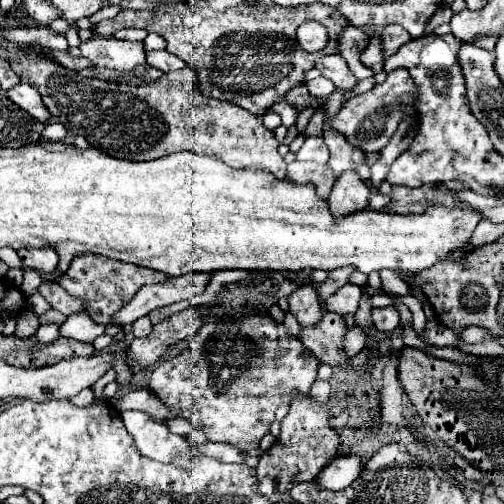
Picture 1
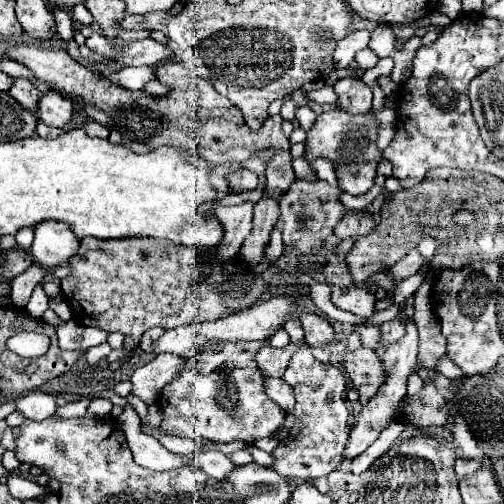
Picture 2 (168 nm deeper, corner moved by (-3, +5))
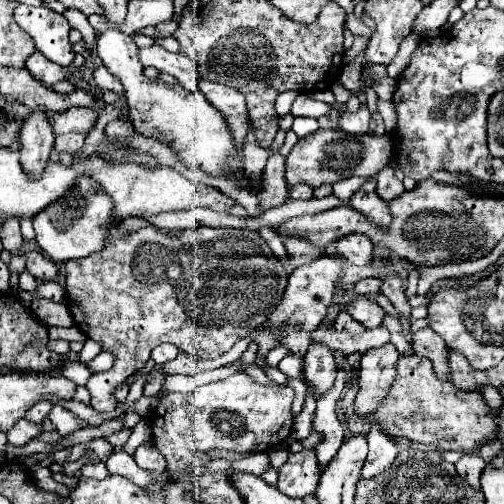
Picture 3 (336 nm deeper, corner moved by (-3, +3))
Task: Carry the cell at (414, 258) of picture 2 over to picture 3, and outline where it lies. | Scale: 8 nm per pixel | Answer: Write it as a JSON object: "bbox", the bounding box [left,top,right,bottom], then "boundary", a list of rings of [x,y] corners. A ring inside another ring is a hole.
{"bbox":[354,277,380,295],"boundary":[[[366,277],[354,285],[356,295],[374,295],[380,291],[380,279],[378,277]]]}

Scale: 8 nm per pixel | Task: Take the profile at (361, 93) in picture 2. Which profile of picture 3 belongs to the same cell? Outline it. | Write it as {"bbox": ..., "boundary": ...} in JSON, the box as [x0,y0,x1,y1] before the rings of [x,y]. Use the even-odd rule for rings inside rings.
{"bbox":[338,105,370,133],"boundary":[[[368,105],[358,107],[358,111],[344,111],[340,121],[338,121],[338,129],[346,131],[346,133],[368,133],[368,125],[370,125],[370,111]]]}

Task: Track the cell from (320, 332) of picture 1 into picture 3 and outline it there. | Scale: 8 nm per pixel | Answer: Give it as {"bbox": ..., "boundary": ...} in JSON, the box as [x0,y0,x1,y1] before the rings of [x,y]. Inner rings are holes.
{"bbox":[362,355,496,453],"boundary":[[[400,355],[396,379],[388,389],[388,395],[380,399],[372,415],[362,415],[362,421],[372,427],[378,425],[388,437],[428,443],[442,451],[472,453],[482,441],[496,437],[496,419],[488,415],[488,407],[480,393],[462,391],[450,381],[440,381],[434,375],[432,361],[420,355]]]}

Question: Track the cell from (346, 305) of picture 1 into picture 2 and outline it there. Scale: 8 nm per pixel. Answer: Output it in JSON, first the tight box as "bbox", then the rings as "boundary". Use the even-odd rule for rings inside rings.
{"bbox":[332,285,376,319],"boundary":[[[332,285],[332,303],[338,309],[358,315],[360,319],[372,317],[376,313],[376,297],[368,287],[342,289],[342,287]]]}

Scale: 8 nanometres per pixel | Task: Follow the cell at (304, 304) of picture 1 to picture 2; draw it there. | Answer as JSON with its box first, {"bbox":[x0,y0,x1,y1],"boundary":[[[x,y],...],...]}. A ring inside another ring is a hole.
{"bbox":[300,313,336,349],"boundary":[[[302,313],[300,321],[302,321],[304,333],[306,333],[306,343],[310,347],[324,349],[334,341],[336,333],[334,333],[332,325],[324,317],[320,317],[316,313]]]}

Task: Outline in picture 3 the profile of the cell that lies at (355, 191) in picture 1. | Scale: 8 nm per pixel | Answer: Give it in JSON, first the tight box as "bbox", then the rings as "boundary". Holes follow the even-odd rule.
{"bbox":[334,235,372,265],"boundary":[[[344,235],[334,243],[336,253],[346,257],[352,265],[366,265],[372,259],[372,241],[366,235]]]}

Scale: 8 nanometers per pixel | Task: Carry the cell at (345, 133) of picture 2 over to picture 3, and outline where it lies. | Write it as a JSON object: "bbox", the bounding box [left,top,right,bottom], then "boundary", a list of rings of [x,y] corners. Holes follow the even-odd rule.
{"bbox":[286,129,392,187],"boundary":[[[318,129],[312,135],[298,139],[286,157],[286,181],[288,185],[308,183],[310,187],[320,187],[324,183],[336,183],[354,175],[372,177],[392,161],[392,139],[388,135],[348,135],[338,129]]]}

